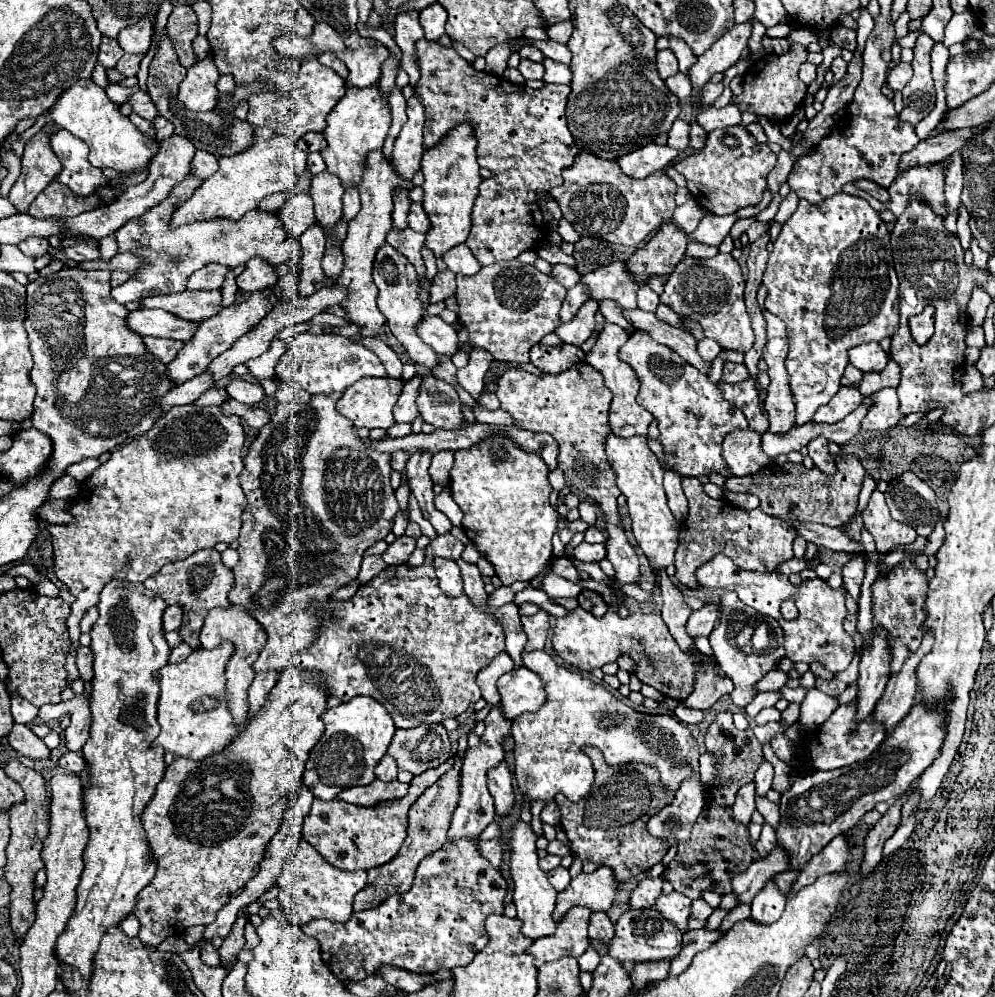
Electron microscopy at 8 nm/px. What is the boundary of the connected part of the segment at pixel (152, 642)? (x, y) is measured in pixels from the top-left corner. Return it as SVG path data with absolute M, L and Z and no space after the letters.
M111 581L103 587L101 599L97 603L99 619L91 629L91 651L93 651L93 679L91 679L91 735L83 747L83 757L89 765L89 783L83 795L83 815L89 827L89 843L83 851L85 869L81 873L81 881L77 885L77 905L73 915L67 921L67 927L57 937L55 943L55 957L59 963L69 965L81 973L89 981L93 973L93 957L97 953L101 937L107 933L109 927L119 927L119 923L135 911L137 893L145 889L155 871L157 859L153 857L147 833L141 825L141 813L145 805L151 801L157 783L165 775L165 749L153 747L157 739L159 725L157 725L157 671L169 663L169 645L163 633L163 611L167 603L149 593L141 583L129 581Z

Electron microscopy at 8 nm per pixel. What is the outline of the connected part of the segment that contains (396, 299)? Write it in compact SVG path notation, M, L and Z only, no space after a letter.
M383 245L377 251L377 259L375 259L375 267L373 267L373 279L375 279L375 285L379 289L377 305L387 319L389 331L405 347L405 351L409 353L413 363L423 365L429 371L433 371L441 363L441 355L437 351L433 351L429 345L425 345L421 341L421 337L417 337L417 333L415 333L417 321L421 321L421 317L425 315L425 307L419 299L419 279L417 279L413 265L409 265L409 261L405 261L405 257L401 257L401 253L393 251L389 245Z

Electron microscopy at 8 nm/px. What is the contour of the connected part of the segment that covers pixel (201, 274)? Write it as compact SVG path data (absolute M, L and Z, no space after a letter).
M209 263L205 267L201 267L199 271L195 271L189 281L187 281L187 289L189 291L209 291L209 289L219 289L225 281L225 273L227 267L219 265L219 263Z

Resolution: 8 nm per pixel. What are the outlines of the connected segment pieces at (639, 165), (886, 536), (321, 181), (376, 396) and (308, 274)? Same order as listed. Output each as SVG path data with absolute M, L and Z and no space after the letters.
M649 143L649 145L625 155L625 157L617 159L617 163L621 165L623 173L629 173L629 177L643 179L655 171L665 169L679 155L681 153L677 149L671 149L667 145Z
M879 489L873 491L869 505L863 511L863 523L865 529L873 535L877 551L881 553L889 553L891 549L897 549L899 545L909 545L917 539L915 529L891 519L889 507Z
M327 171L313 175L311 189L309 189L313 203L315 203L315 215L321 227L333 227L341 219L341 197L343 189L337 177Z
M363 377L355 385L347 387L337 401L337 411L353 421L355 427L365 429L389 429L393 419L393 405L403 389L401 379Z
M319 225L309 227L301 237L302 257L301 269L297 273L297 289L299 297L309 297L325 283L325 273L321 267L321 259L325 255L326 241L323 229Z

